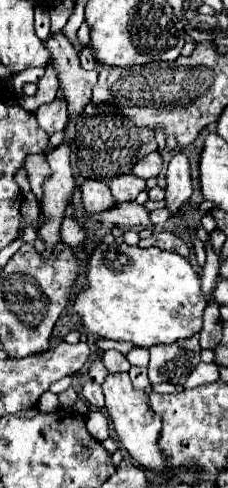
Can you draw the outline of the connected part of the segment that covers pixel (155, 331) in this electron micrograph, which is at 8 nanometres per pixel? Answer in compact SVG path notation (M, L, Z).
M126 243L118 245L100 245L90 253L90 287L82 291L74 303L76 313L82 317L86 329L96 337L106 337L112 341L130 341L140 347L152 347L160 343L174 343L180 339L190 339L202 331L202 313L208 305L200 277L178 253L160 251L156 247L140 249Z

